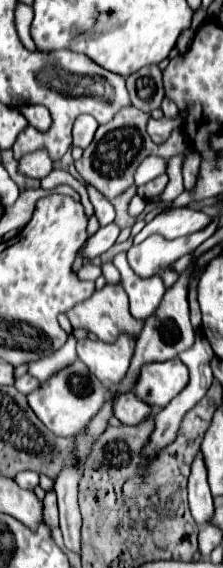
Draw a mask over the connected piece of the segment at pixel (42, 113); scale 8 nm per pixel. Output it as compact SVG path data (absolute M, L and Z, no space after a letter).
M16 106L16 110L34 126L40 130L48 130L50 126L50 114L44 106Z

